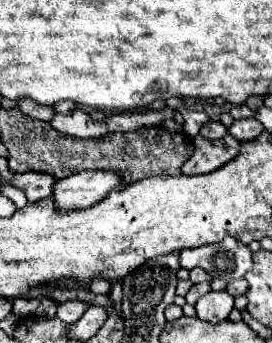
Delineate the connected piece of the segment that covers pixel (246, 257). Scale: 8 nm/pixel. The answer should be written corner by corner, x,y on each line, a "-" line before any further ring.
231,236
217,244
183,250
179,262
187,270
203,268
205,272
211,272
213,278
221,278
225,282
243,278
253,268
249,246

